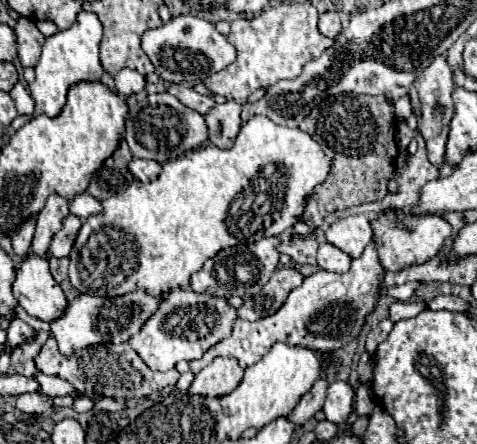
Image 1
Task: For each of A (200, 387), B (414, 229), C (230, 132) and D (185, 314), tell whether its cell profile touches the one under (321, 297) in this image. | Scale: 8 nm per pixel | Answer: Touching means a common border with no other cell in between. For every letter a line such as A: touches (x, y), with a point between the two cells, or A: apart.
A: touches (222, 356)
B: touches (377, 256)
C: apart
D: touches (215, 343)

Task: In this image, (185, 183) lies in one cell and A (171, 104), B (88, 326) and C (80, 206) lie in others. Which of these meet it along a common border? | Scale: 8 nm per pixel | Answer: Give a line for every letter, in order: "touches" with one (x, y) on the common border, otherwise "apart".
A: touches (185, 153)
B: touches (125, 293)
C: touches (97, 213)

